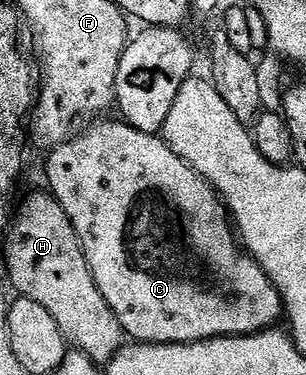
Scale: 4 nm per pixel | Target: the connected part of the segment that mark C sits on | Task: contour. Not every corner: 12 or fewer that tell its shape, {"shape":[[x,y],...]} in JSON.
{"shape":[[100,119],[48,157],[133,342],[285,316],[216,188]]}

